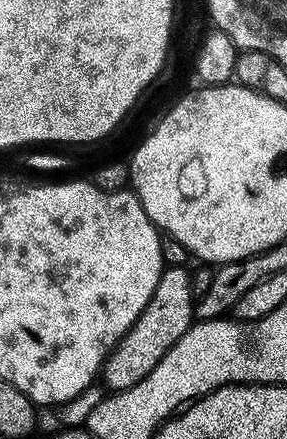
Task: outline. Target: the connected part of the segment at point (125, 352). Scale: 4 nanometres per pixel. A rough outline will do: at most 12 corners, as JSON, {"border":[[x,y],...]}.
{"border":[[166,266],[140,318],[100,373],[136,386],[195,319],[182,266]]}

